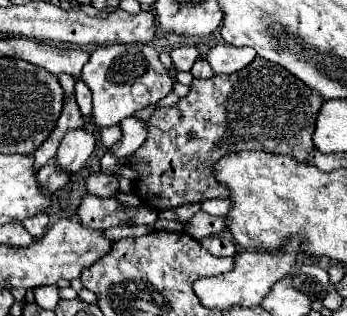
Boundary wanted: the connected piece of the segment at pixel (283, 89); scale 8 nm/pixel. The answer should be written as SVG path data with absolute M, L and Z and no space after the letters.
M256 56L256 60L240 72L214 74L208 80L194 78L190 94L184 96L176 106L156 108L156 112L150 116L146 142L138 148L136 154L124 158L122 162L132 162L134 168L140 172L140 180L134 182L134 192L144 204L154 208L156 212L212 198L226 198L228 190L218 184L212 174L214 164L222 156L242 150L264 150L274 154L288 154L298 162L308 162L308 154L310 150L314 150L312 134L320 106L322 96L312 92L304 82L300 82L282 66Z

